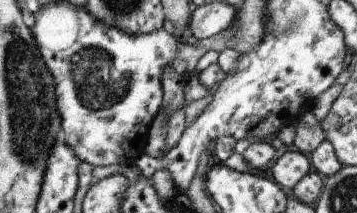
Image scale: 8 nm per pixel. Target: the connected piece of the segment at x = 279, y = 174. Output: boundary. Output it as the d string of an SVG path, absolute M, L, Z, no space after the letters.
M281 149L278 160L272 166L272 176L282 188L294 188L308 172L311 157L295 149Z

